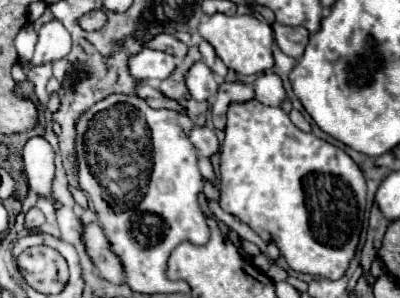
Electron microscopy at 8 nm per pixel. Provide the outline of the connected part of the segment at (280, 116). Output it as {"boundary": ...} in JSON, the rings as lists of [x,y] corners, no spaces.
{"boundary":[[[248,100],[248,102],[240,102],[240,104],[230,104],[228,108],[228,122],[226,122],[226,138],[220,150],[220,208],[236,218],[240,218],[244,224],[248,224],[264,242],[274,242],[280,250],[280,254],[284,256],[284,260],[288,262],[288,266],[294,272],[300,274],[312,274],[312,276],[320,276],[320,278],[328,278],[328,280],[338,280],[344,276],[350,260],[354,258],[356,246],[358,246],[358,238],[360,238],[360,230],[362,230],[362,222],[364,222],[364,200],[366,200],[366,180],[360,172],[360,168],[354,164],[354,160],[340,150],[334,144],[328,144],[320,138],[316,138],[310,132],[302,132],[300,128],[296,128],[288,114],[280,108],[280,106],[264,106],[258,100]]]}

